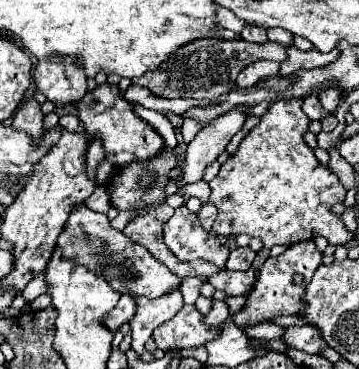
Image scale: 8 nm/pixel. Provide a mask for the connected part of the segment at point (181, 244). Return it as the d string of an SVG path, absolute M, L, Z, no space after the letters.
M187 206L177 208L163 224L163 240L181 262L207 260L217 266L225 266L231 252L213 234L203 232L199 218L187 210Z

